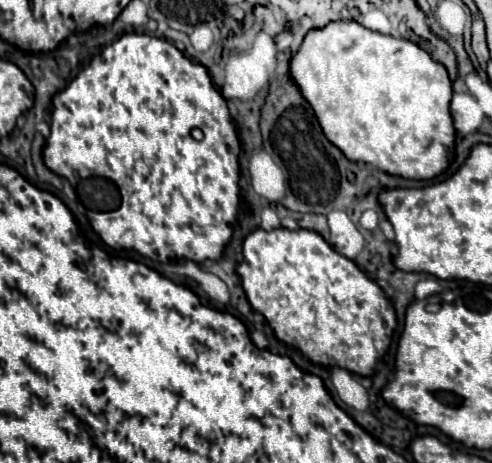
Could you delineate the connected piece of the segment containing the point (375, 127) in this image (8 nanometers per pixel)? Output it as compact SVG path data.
M354 20L328 22L322 28L312 28L304 36L302 46L290 58L290 76L300 92L304 92L304 100L312 104L324 136L328 136L348 160L366 162L388 174L414 180L428 180L446 170L456 134L448 112L452 82L446 68L434 62L430 54L414 42L372 32Z

